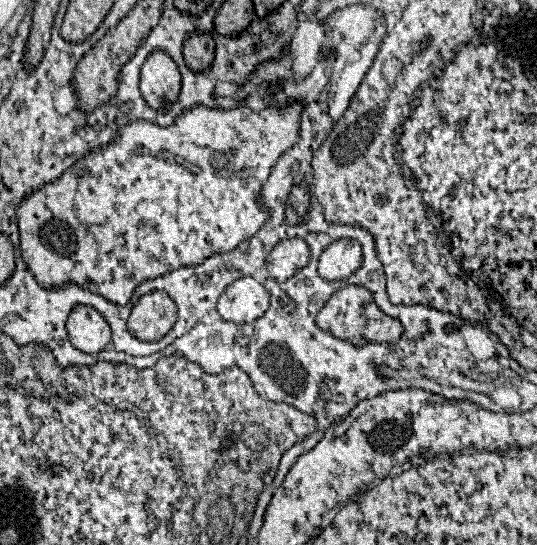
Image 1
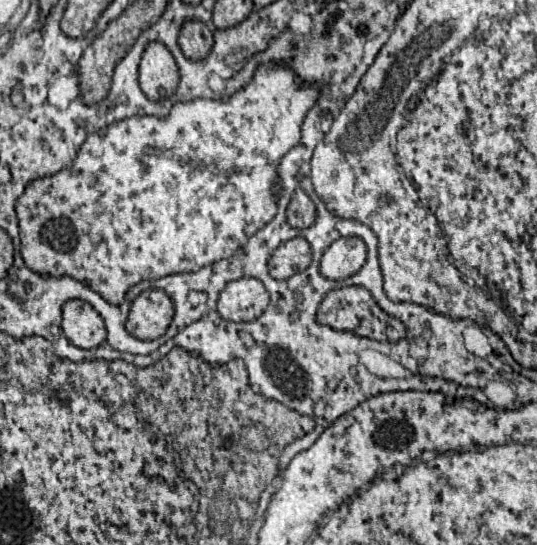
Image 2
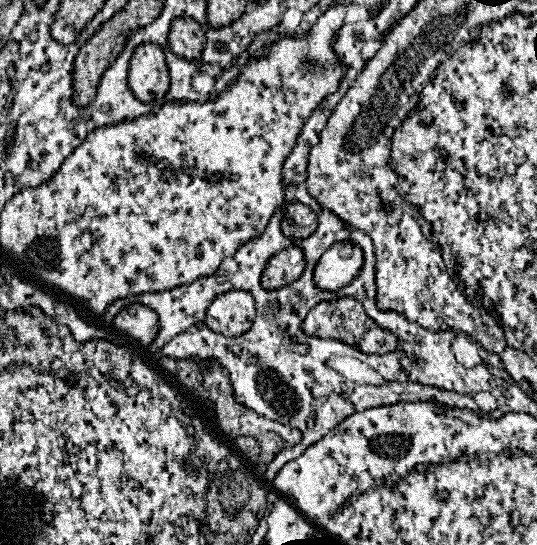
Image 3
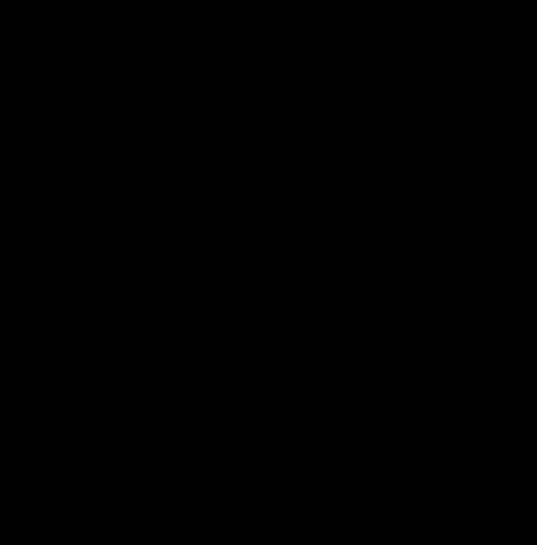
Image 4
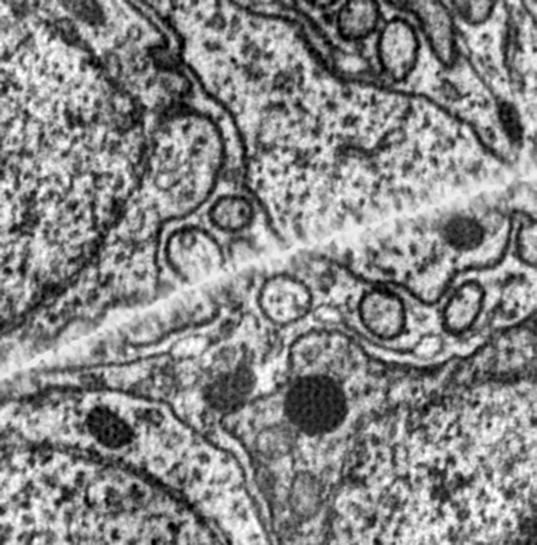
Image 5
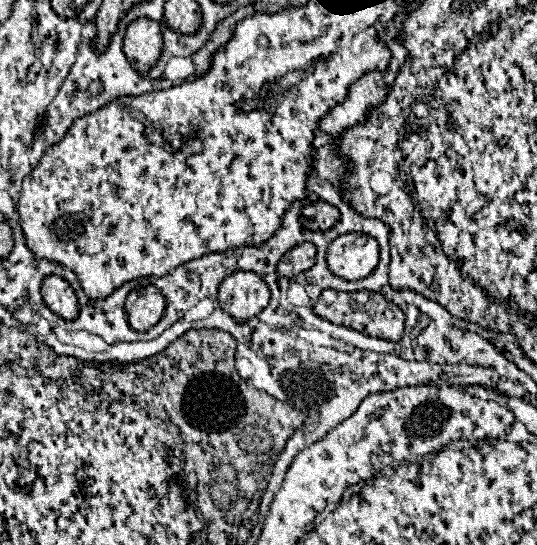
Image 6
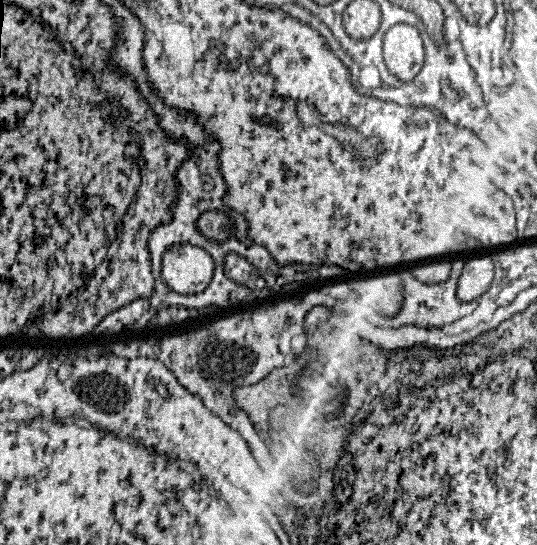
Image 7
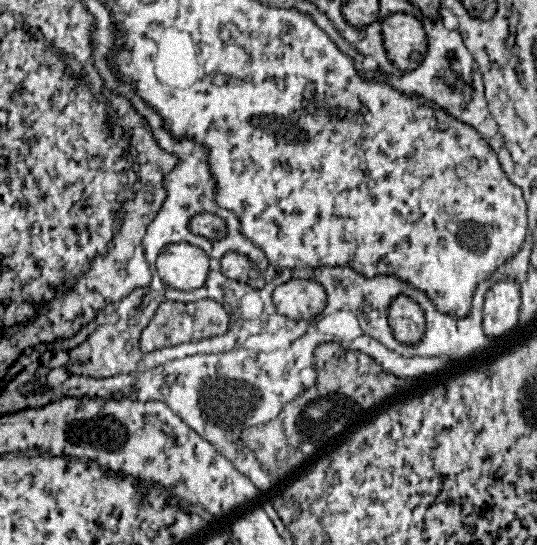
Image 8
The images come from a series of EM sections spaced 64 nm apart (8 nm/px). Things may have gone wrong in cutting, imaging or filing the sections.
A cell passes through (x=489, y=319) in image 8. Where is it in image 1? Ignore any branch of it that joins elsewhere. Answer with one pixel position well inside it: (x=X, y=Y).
(x=87, y=330)

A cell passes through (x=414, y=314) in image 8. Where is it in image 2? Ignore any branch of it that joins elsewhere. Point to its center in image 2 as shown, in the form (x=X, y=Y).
(x=152, y=315)

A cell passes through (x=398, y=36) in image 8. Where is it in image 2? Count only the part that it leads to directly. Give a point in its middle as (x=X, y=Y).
(x=159, y=74)

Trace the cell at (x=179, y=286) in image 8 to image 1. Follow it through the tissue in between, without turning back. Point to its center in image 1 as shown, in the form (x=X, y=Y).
(x=341, y=259)

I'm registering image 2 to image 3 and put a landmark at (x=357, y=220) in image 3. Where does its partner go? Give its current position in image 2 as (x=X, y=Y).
(x=363, y=213)

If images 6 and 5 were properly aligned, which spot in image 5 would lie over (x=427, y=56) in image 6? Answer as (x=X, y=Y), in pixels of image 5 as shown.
(x=117, y=53)

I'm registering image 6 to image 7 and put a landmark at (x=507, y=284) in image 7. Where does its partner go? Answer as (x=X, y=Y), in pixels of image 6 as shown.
(x=23, y=296)

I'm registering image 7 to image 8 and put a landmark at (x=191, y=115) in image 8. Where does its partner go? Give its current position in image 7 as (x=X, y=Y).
(x=191, y=110)

